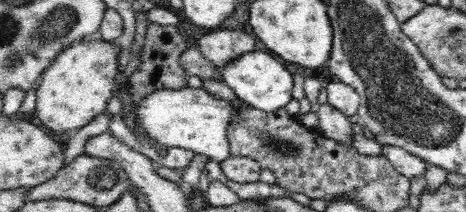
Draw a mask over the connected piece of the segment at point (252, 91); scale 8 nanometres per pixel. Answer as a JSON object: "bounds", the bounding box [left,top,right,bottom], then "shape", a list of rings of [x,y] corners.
{"bounds":[220,49,292,112],"shape":[[[260,49],[246,52],[232,60],[230,64],[220,68],[227,85],[236,93],[236,96],[246,104],[264,112],[274,112],[284,108],[292,97],[292,74],[276,58]]]}

